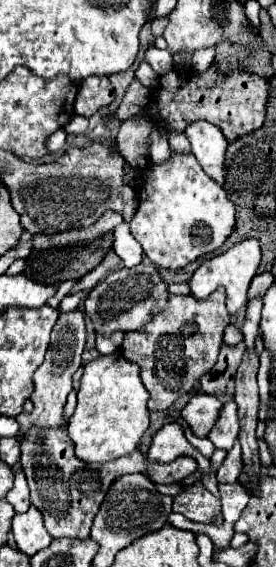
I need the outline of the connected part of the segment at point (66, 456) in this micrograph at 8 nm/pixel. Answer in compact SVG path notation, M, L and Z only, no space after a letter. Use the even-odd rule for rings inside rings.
M30 427L18 439L18 443L20 443L20 465L30 487L30 501L42 511L44 525L52 537L86 539L90 535L92 517L96 515L106 495L106 487L110 487L110 483L120 475L148 473L154 483L172 485L190 477L198 469L196 459L192 459L190 455L180 455L172 463L152 465L152 463L146 463L140 451L134 451L134 455L126 455L126 457L120 457L116 461L102 463L102 465L84 463L74 455L70 437L62 427L48 427L42 431L42 435L36 427Z

